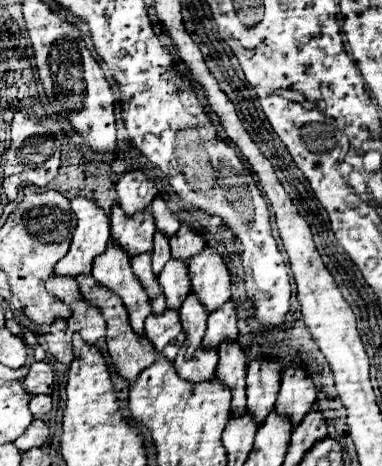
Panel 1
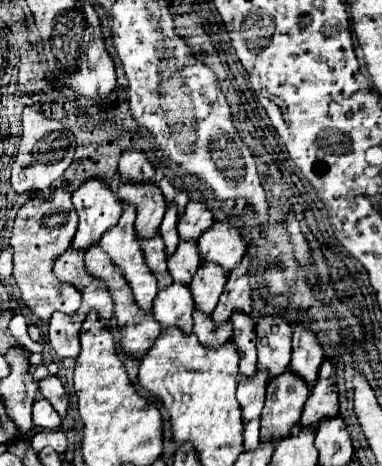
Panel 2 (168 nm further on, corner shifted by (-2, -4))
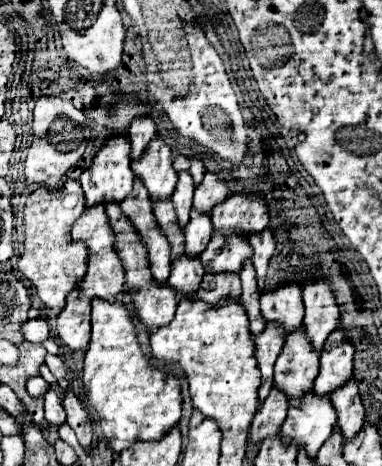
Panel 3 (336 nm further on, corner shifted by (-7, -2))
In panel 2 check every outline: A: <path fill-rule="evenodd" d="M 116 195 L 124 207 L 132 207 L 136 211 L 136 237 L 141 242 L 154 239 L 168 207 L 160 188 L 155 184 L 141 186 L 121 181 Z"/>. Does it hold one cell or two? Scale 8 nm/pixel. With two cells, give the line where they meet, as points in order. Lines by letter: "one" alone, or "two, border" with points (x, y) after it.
A: one

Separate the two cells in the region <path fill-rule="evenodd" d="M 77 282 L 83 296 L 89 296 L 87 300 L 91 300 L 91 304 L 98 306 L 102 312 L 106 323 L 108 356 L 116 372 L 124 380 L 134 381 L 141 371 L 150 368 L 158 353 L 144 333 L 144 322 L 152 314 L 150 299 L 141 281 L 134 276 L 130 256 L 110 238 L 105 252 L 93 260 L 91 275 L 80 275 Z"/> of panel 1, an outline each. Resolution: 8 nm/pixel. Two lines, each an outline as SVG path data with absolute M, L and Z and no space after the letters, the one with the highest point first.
M110 238L105 252L96 256L96 259L93 260L91 275L102 287L109 288L114 295L120 297L122 304L125 304L125 309L129 314L129 320L134 332L138 333L138 335L144 333L144 322L147 316L152 314L149 295L146 295L146 290L142 287L141 281L137 276L134 276L130 256L126 255L125 251L122 251L122 248L119 247L114 239Z
M80 275L77 279L78 287L83 292L83 296L89 296L87 300L91 300L91 304L98 306L102 312L102 316L106 323L106 340L108 356L112 360L112 364L116 372L124 379L130 382L134 381L141 371L150 368L151 364L158 357L153 344L146 339L145 333L134 332L129 320L129 314L126 312L125 304L118 295L114 295L107 287L102 287L92 275Z

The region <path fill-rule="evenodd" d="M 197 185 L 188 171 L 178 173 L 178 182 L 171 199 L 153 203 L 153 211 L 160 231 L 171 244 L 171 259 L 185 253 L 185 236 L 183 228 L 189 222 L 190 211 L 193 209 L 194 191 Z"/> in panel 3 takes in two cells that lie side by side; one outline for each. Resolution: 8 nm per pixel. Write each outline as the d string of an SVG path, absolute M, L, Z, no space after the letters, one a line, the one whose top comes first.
M188 171L178 173L178 182L173 190L171 201L178 218L180 228L185 228L189 222L190 211L193 209L194 191L197 185Z
M171 199L160 200L153 203L153 211L160 231L164 233L171 244L171 259L185 253L185 236L183 228L178 224L178 218Z

